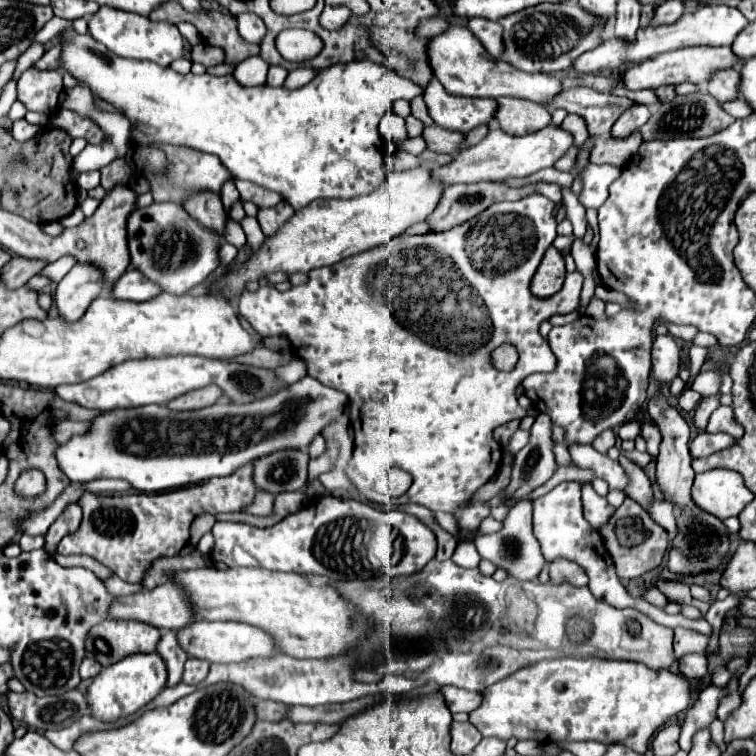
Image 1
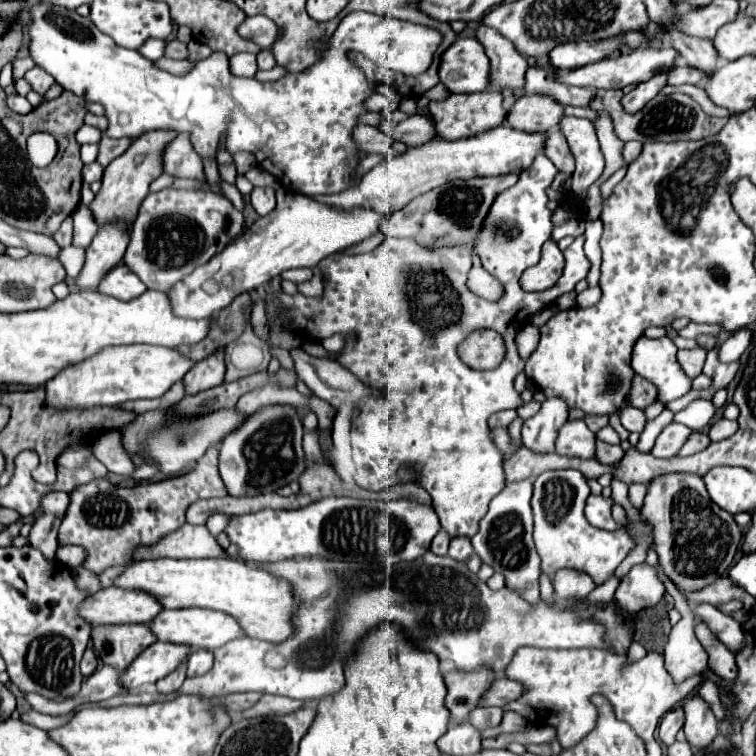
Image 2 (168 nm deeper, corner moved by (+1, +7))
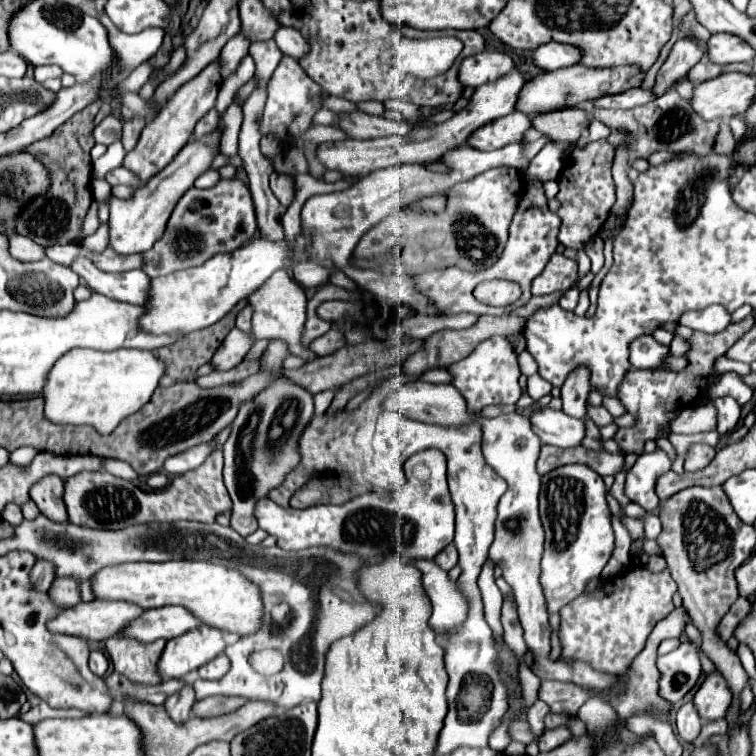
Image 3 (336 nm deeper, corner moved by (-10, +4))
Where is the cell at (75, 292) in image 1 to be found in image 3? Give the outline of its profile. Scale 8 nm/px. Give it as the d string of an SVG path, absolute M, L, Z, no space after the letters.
M215 128L213 132L209 132L203 138L189 140L183 146L183 150L179 150L179 154L173 158L173 162L167 168L163 168L161 174L155 174L155 178L151 178L143 188L137 188L135 196L129 198L129 200L115 198L105 180L95 178L91 182L93 196L99 202L109 200L109 206L111 206L111 216L109 216L111 242L109 244L113 246L115 252L119 252L119 254L135 254L135 252L151 250L151 246L161 238L161 234L163 234L163 230L167 226L167 220L171 216L171 210L179 202L179 196L183 196L193 186L193 182L211 168L213 158L219 154L221 134L223 134L223 130Z

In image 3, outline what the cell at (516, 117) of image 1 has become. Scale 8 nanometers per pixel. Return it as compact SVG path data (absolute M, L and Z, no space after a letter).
M567 108L551 114L539 114L539 118L531 118L533 128L549 136L557 142L577 142L583 130L589 126L589 114L583 108Z

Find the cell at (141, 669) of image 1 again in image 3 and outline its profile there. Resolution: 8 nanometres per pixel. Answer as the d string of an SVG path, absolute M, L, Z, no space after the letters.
M197 626L179 638L167 642L159 660L159 674L167 678L183 678L185 674L201 668L225 650L227 642L223 630L213 626Z

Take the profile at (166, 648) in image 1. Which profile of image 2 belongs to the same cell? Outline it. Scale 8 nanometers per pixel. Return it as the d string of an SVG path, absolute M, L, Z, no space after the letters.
M182 661L170 675L166 675L164 679L160 679L156 683L156 689L160 693L172 693L172 691L176 691L182 685L184 679L186 679L186 661Z

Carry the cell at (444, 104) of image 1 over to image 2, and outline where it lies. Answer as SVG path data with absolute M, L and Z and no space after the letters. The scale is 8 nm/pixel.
M496 91L470 93L470 95L448 95L442 101L430 101L428 109L430 109L432 119L436 123L438 137L448 139L448 141L456 141L456 139L484 133L492 127L498 127L506 117L506 109L502 107L502 95Z

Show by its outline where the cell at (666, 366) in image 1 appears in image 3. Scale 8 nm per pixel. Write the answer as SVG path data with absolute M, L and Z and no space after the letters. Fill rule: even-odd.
M643 334L643 336L635 338L629 346L629 362L633 368L657 370L667 356L669 356L669 348L659 344L657 340L653 340L651 334ZM645 338L647 338L647 342L645 342Z

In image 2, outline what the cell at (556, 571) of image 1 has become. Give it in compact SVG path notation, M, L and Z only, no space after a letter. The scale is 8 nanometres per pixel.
M560 569L552 575L554 593L558 599L564 597L586 597L596 585L592 583L590 575L576 569Z

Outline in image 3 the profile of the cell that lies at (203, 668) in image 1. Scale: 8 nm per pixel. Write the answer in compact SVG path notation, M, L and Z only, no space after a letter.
M221 654L221 656L217 656L215 660L211 660L211 662L207 662L205 666L201 666L197 672L199 672L199 676L205 678L205 680L219 680L219 678L223 678L223 676L227 674L229 666L231 666L229 658L227 658L225 654Z

